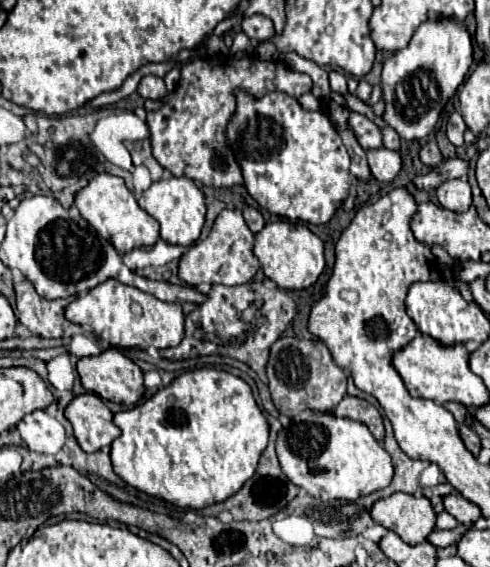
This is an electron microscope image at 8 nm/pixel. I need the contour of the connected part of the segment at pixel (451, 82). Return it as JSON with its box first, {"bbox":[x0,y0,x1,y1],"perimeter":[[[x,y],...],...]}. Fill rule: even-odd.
{"bbox":[380,19,472,141],"perimeter":[[[440,19],[434,23],[432,21],[422,23],[414,31],[408,47],[396,51],[390,59],[384,61],[380,85],[382,85],[382,101],[384,101],[386,109],[384,109],[382,119],[406,141],[426,137],[428,133],[434,131],[444,105],[456,93],[458,85],[464,81],[464,77],[470,69],[470,63],[472,63],[472,39],[470,39],[470,33],[466,31],[464,25],[456,23],[454,19]]]}

